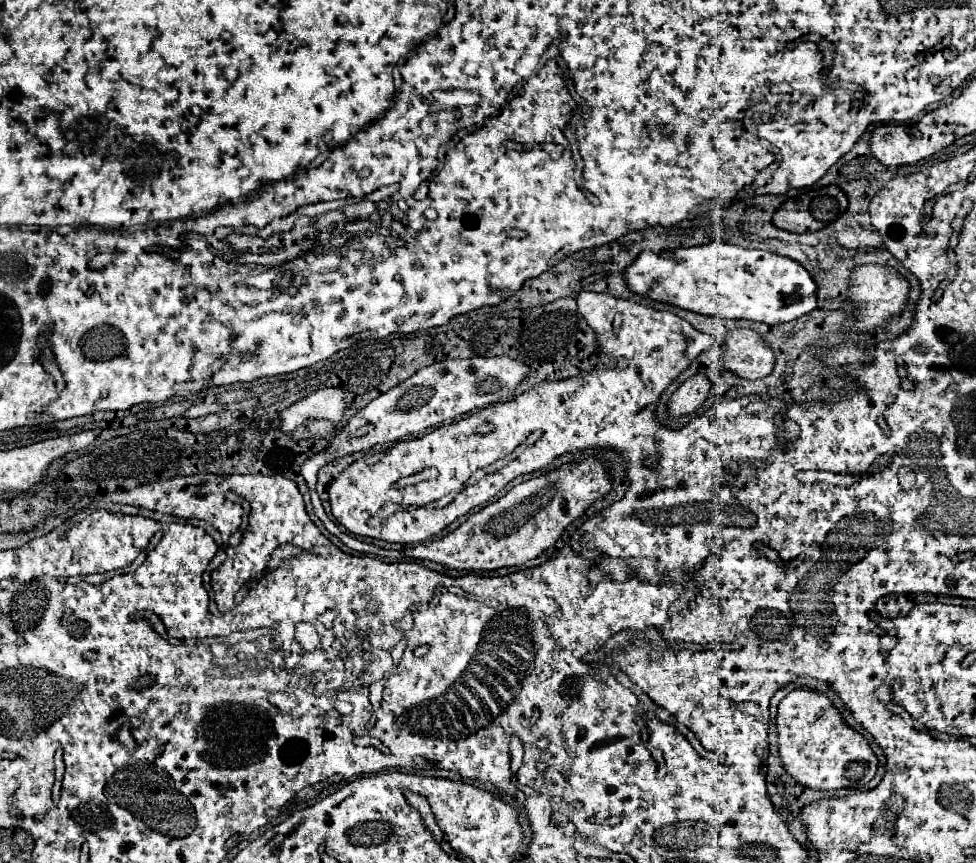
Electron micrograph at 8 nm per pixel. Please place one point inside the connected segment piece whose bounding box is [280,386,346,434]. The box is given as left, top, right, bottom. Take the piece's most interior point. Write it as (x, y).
(328, 403)

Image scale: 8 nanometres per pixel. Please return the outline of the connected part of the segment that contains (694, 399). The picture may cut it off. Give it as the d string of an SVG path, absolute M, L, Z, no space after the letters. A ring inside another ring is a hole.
M694 374L688 378L672 396L668 402L668 410L672 416L684 416L692 414L698 406L704 404L710 392L710 382L704 374Z

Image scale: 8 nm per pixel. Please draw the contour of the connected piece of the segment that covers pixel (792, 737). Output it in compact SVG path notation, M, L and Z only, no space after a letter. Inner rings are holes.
M798 688L786 696L778 706L776 732L782 766L796 784L812 790L862 788L876 774L878 758L866 738L862 738L856 730L850 730L842 722L840 712L832 708L832 702L818 692Z

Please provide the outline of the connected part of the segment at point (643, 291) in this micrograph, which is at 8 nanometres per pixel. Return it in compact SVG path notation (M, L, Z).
M710 242L694 248L678 248L670 256L660 256L650 250L642 252L626 270L626 284L632 292L646 296L650 300L668 302L672 306L720 318L744 318L764 324L792 322L816 308L816 284L808 270L792 258L778 256L766 250L748 250L740 246L730 246L724 242Z

